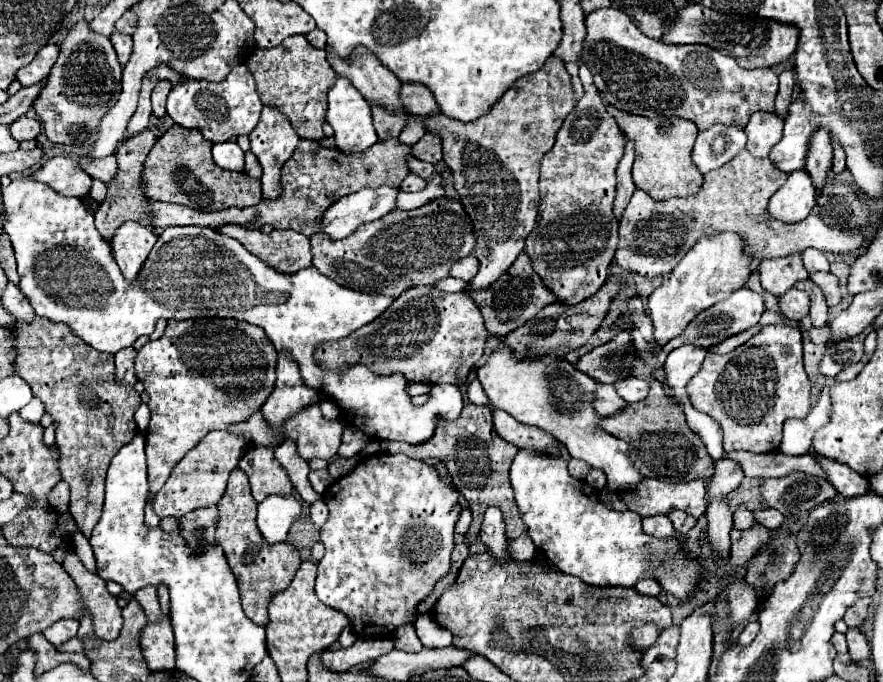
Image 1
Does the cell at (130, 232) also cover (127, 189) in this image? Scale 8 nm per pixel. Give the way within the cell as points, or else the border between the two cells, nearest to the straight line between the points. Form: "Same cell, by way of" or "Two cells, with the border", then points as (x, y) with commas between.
Two cells, with the border (111, 243), (116, 230), (127, 221), (138, 222), (138, 224), (146, 226), (152, 232), (157, 233)

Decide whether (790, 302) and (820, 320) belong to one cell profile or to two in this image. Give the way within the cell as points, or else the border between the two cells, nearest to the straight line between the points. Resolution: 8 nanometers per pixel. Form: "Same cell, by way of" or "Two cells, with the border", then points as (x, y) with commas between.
Two cells, with the border (795, 287), (797, 289), (803, 290), (804, 292), (807, 292), (808, 296), (810, 297), (809, 316)

